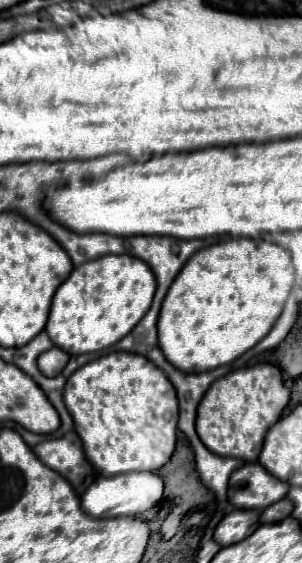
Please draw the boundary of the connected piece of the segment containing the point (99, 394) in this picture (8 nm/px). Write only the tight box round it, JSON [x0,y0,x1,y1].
[65,352,177,476]

